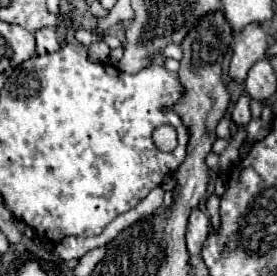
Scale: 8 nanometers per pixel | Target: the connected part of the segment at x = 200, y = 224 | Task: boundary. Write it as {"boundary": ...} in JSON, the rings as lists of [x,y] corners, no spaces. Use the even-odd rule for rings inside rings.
{"boundary":[[[195,208],[189,216],[189,228],[187,228],[187,250],[191,256],[199,256],[201,244],[205,242],[209,230],[211,230],[209,216],[203,210]]]}

